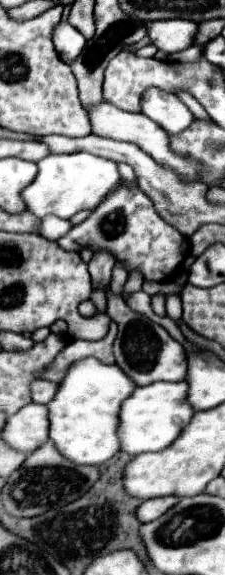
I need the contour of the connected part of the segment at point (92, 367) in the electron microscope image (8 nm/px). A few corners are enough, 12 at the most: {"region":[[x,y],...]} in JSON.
{"region":[[75,362],[49,408],[49,438],[77,464],[119,452],[137,384],[115,364]]}

